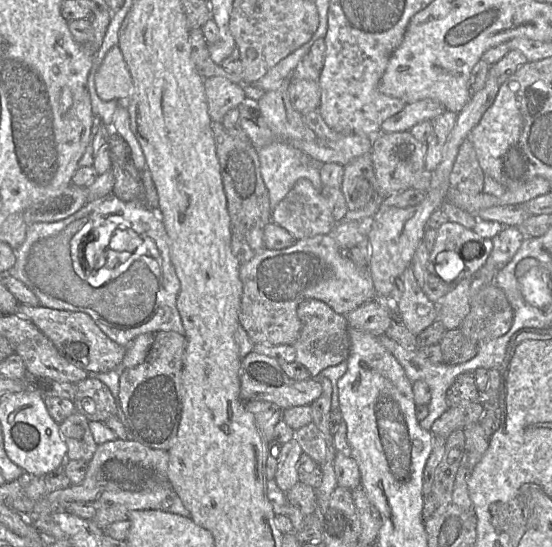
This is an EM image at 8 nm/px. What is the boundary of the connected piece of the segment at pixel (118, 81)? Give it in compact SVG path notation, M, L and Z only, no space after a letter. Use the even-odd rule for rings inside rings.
M119 45L112 47L103 59L95 76L98 96L104 101L125 101L133 90L130 70Z

